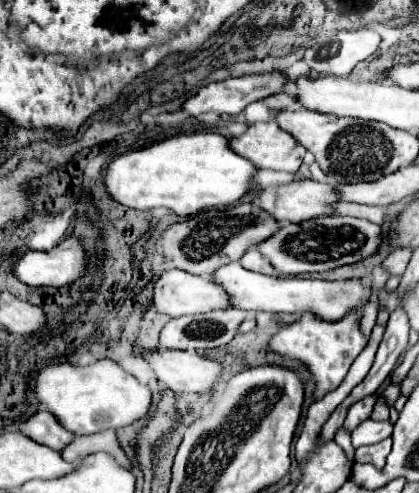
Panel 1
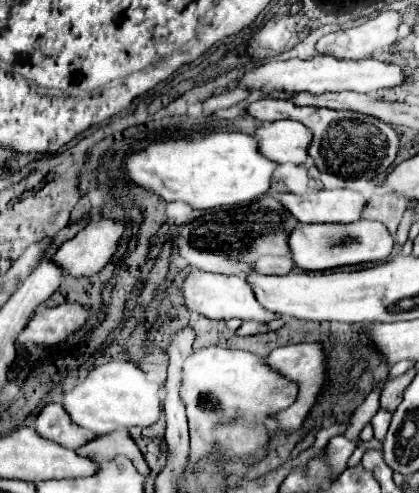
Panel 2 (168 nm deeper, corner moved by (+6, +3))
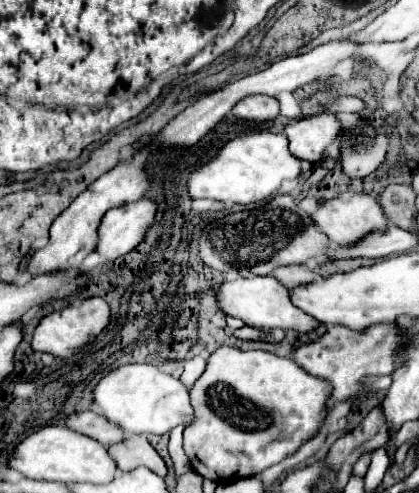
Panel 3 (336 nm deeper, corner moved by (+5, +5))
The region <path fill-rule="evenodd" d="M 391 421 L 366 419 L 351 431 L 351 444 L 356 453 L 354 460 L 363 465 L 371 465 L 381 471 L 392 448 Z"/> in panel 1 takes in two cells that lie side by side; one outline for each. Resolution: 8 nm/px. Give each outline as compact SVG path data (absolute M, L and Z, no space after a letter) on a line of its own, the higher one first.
M366 419L351 431L351 444L354 449L359 449L365 445L378 443L386 438L391 438L393 424L391 421L373 421Z
M386 438L378 443L360 447L356 449L354 460L363 465L371 465L374 469L381 471L386 464L388 454L390 454L392 443L392 438Z

